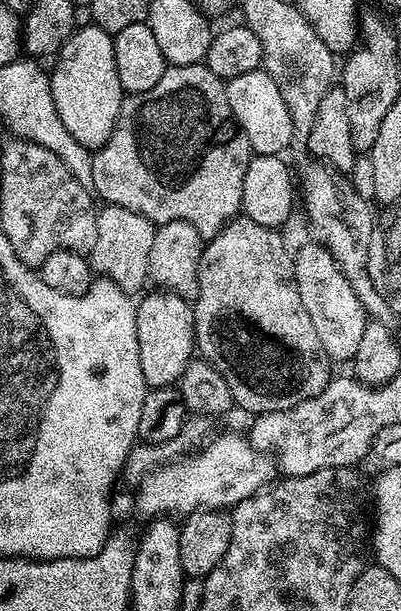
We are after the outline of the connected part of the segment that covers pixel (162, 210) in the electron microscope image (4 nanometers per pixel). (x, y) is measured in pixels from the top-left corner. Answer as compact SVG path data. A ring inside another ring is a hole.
M202 62L173 65L167 67L164 78L152 90L131 92L123 99L108 142L91 155L92 189L99 201L144 214L156 226L177 220L188 222L208 242L242 212L244 170L248 170L251 155L248 138L228 106L223 80Z

